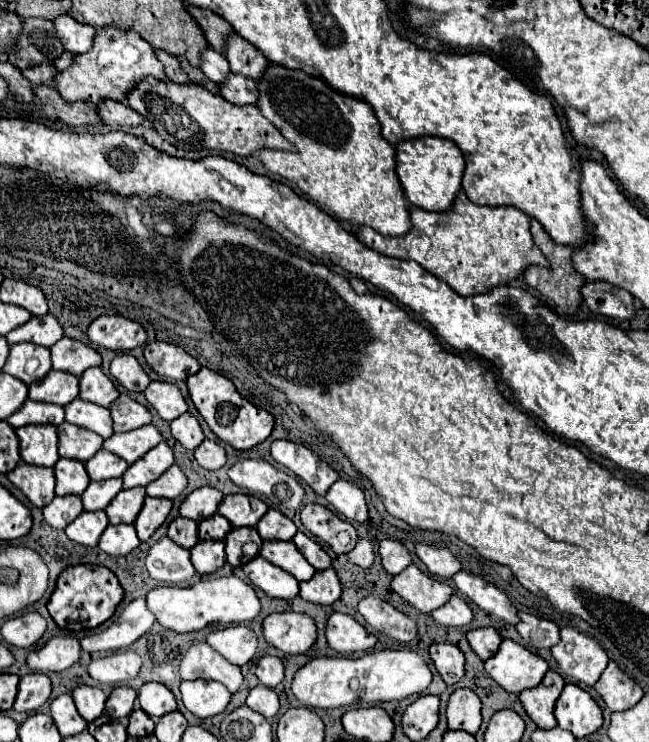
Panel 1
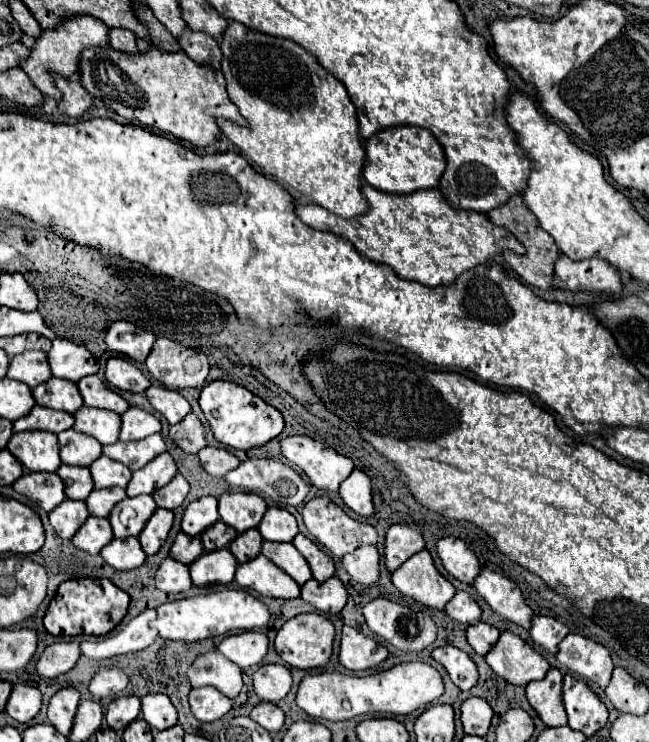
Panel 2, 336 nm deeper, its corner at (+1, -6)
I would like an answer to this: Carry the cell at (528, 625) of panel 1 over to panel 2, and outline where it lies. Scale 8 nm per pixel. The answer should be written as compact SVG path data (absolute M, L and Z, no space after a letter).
M534 617L532 619L532 629L530 629L530 637L532 641L546 649L548 653L556 653L558 651L558 643L568 635L568 627L564 627L562 623L558 623L552 617Z

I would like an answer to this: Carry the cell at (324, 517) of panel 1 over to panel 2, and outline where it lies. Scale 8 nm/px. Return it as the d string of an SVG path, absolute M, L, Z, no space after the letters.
M316 497L316 499L308 501L302 509L302 519L304 519L304 525L310 531L310 535L314 535L316 541L320 541L334 557L344 557L362 545L376 543L376 539L378 539L378 533L372 525L354 521L338 505L334 505L328 497Z

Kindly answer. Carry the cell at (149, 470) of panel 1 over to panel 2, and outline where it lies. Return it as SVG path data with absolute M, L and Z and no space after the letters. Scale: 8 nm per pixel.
M162 453L162 455L154 457L146 467L132 473L126 493L128 493L128 497L136 497L142 493L154 493L156 489L170 483L174 475L176 475L176 463L174 463L172 455Z

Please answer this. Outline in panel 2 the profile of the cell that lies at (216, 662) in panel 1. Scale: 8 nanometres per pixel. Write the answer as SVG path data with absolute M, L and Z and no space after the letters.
M216 649L198 655L198 659L190 665L188 679L192 687L212 685L230 699L238 697L242 689L242 671Z

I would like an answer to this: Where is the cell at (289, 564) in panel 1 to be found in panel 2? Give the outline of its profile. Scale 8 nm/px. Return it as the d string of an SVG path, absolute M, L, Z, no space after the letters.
M264 541L262 551L264 557L268 557L274 565L278 565L282 571L286 571L298 585L304 585L312 579L312 571L306 563L306 559L296 551L292 543L270 543Z

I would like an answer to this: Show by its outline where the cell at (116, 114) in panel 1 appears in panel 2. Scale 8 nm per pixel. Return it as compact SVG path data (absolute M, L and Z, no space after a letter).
M78 75L64 79L64 77L56 77L56 85L62 91L62 101L58 103L60 111L66 113L68 117L82 117L84 113L88 113L88 109L94 105L92 97L86 93L86 89L82 87Z

